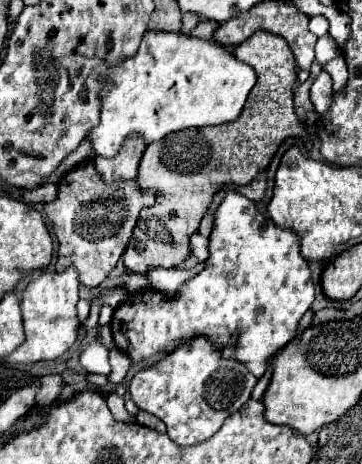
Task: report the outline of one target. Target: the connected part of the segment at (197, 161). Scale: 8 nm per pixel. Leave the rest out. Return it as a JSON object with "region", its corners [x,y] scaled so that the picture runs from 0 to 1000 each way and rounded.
{"region":[[[710,65],[688,86],[649,99],[638,112],[655,129],[688,138],[710,159],[710,181],[693,190],[660,254],[610,272],[566,272],[550,280],[506,280],[506,284],[472,289],[445,306],[412,310],[390,336],[378,397],[395,409],[428,409],[434,427],[417,448],[390,453],[367,509],[345,534],[340,565],[362,591],[401,591],[401,582],[417,573],[456,573],[456,578],[494,573],[528,547],[522,526],[517,526],[522,509],[544,500],[550,478],[561,461],[572,457],[588,418],[616,397],[688,397],[710,379],[710,371],[738,362],[738,353],[749,349],[754,332],[765,328],[765,319],[776,315],[787,297],[815,293],[854,306],[848,276],[831,267],[826,250],[815,246],[809,181],[820,177],[820,159],[815,159],[815,129],[809,121],[798,121],[793,91],[749,69]]]}

